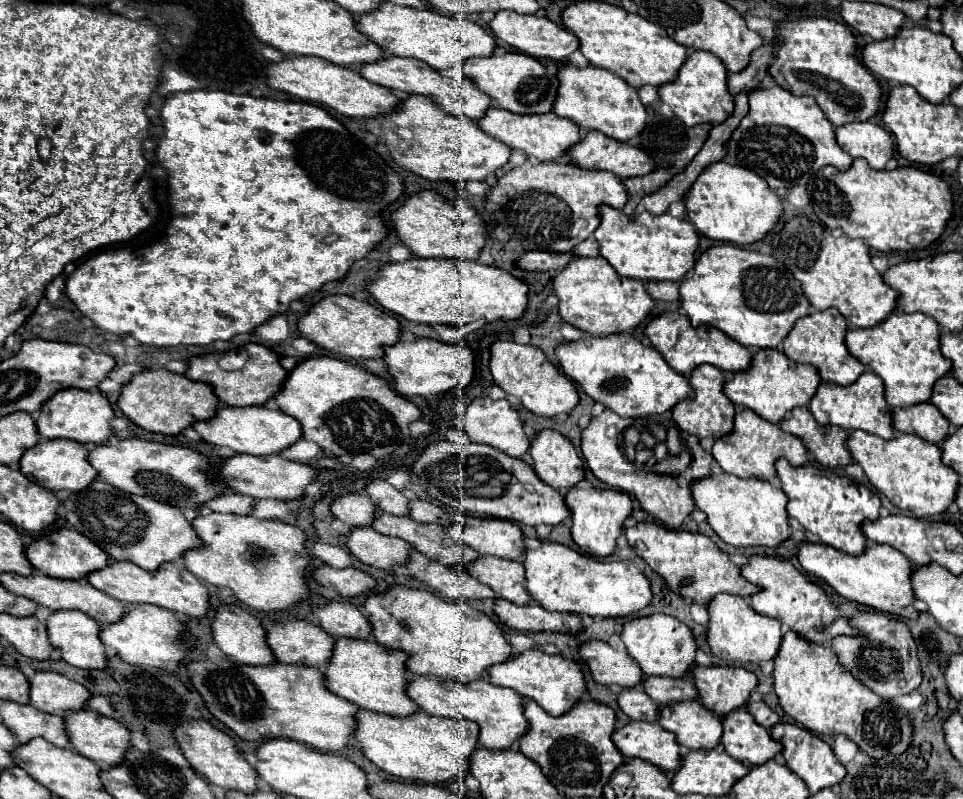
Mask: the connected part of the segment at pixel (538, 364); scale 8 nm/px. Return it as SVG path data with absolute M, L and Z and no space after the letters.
M496 341L490 347L490 373L494 383L502 387L508 395L522 401L522 407L542 417L556 417L570 413L578 403L578 393L574 383L552 365L546 355L532 345L520 345L514 341Z

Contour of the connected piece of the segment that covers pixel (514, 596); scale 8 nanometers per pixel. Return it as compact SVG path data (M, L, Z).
M478 557L470 563L470 575L486 583L496 595L512 603L528 603L530 595L524 587L524 565L500 557Z

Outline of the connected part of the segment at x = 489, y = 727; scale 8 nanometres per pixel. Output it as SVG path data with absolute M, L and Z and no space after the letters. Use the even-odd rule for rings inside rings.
M414 675L408 681L408 697L422 707L428 715L468 719L478 723L480 737L478 743L486 749L508 749L516 743L520 735L526 733L526 717L522 713L522 697L506 687L492 685L488 679L476 679L462 685L454 679L440 679L436 675Z

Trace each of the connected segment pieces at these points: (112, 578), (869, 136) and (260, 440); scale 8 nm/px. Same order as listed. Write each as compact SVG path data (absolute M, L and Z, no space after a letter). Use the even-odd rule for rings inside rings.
M110 561L104 569L86 575L86 579L92 587L104 591L118 601L152 603L168 611L178 611L186 617L202 617L208 611L208 589L196 579L196 575L188 573L180 561L162 563L154 573L134 565L132 561Z
M854 121L836 127L836 141L852 157L864 157L872 169L884 169L894 153L890 133L870 121Z
M252 405L252 407L222 407L216 411L214 417L196 421L192 425L196 433L210 445L224 445L230 447L238 453L248 453L248 455L270 455L286 449L292 445L296 439L302 437L302 427L300 423L286 415L280 409L270 409L266 405Z

